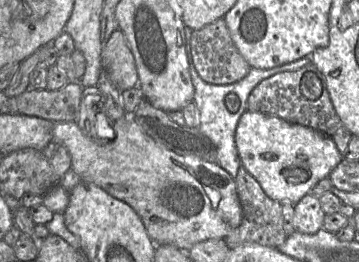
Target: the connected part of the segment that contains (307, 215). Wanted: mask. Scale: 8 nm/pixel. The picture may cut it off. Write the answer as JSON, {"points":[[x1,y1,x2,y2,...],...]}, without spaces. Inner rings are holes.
{"points":[[309,193,294,205,293,227,296,231,315,234,323,229,326,214,321,207,319,198]]}

